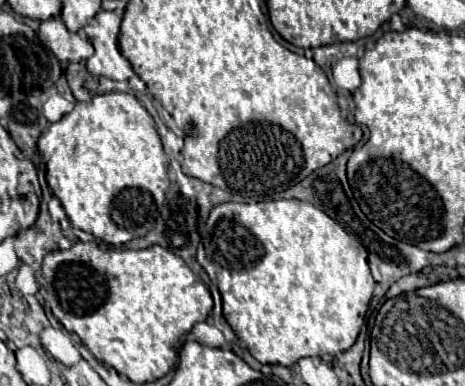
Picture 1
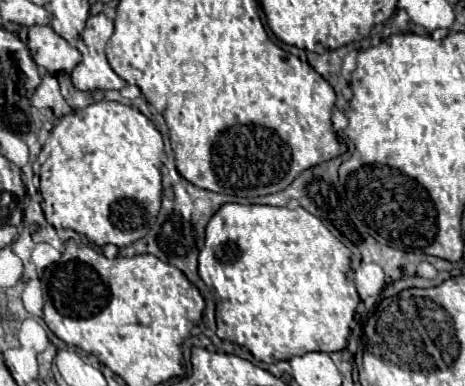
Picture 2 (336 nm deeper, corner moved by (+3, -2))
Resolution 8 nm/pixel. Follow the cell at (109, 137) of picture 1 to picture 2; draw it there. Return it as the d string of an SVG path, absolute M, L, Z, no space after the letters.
M98 101L80 113L62 117L50 131L37 157L41 167L40 193L44 197L42 209L48 223L54 227L60 223L64 229L74 229L96 245L112 243L116 247L126 247L142 239L160 211L162 153L164 143L160 131L136 107L118 101Z

